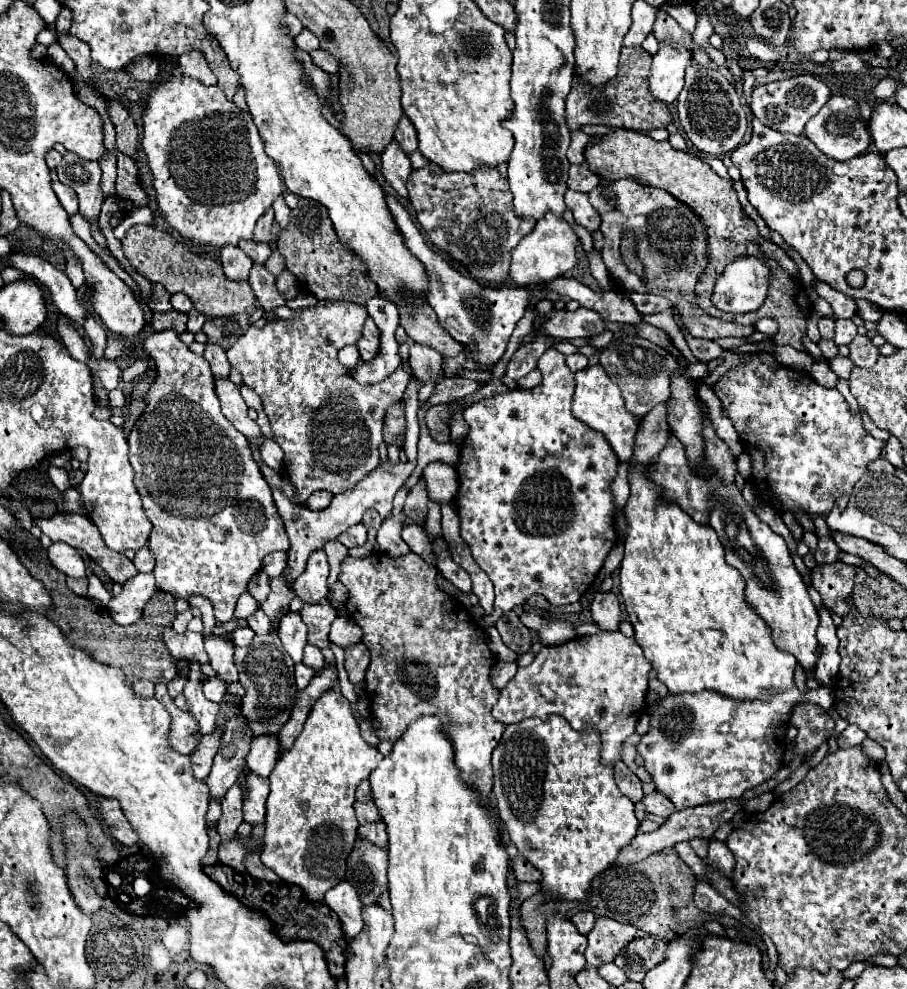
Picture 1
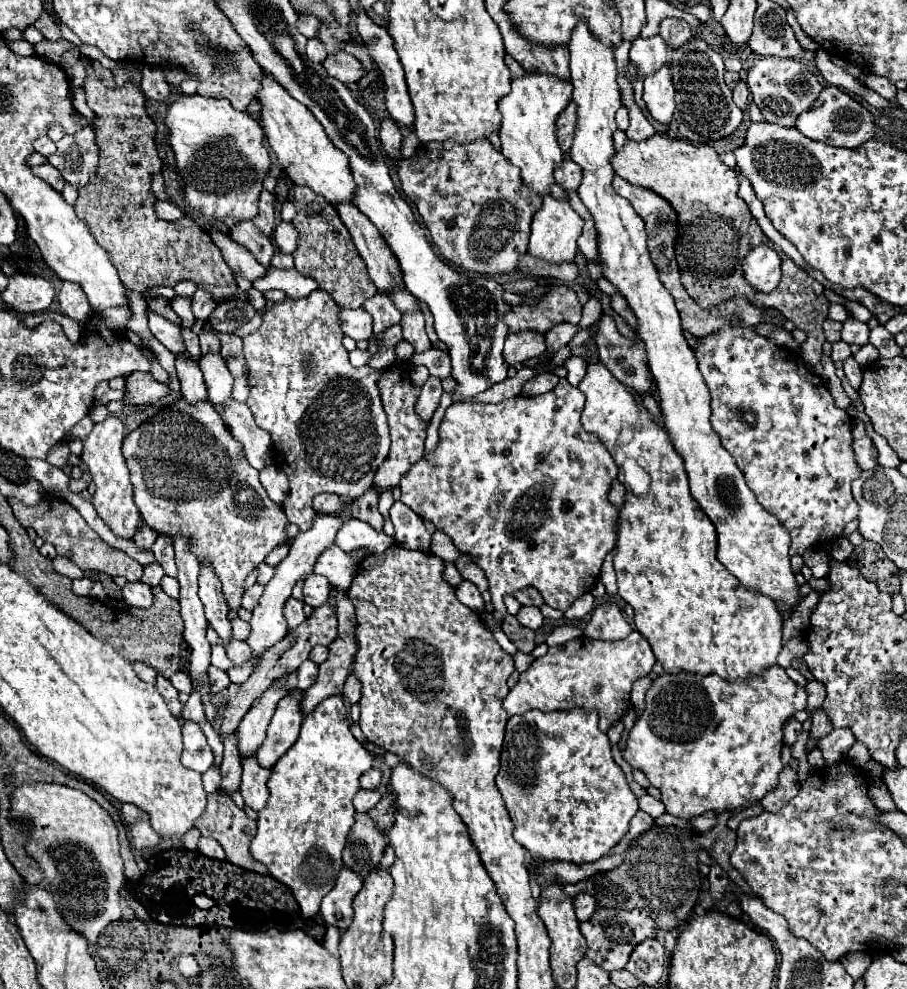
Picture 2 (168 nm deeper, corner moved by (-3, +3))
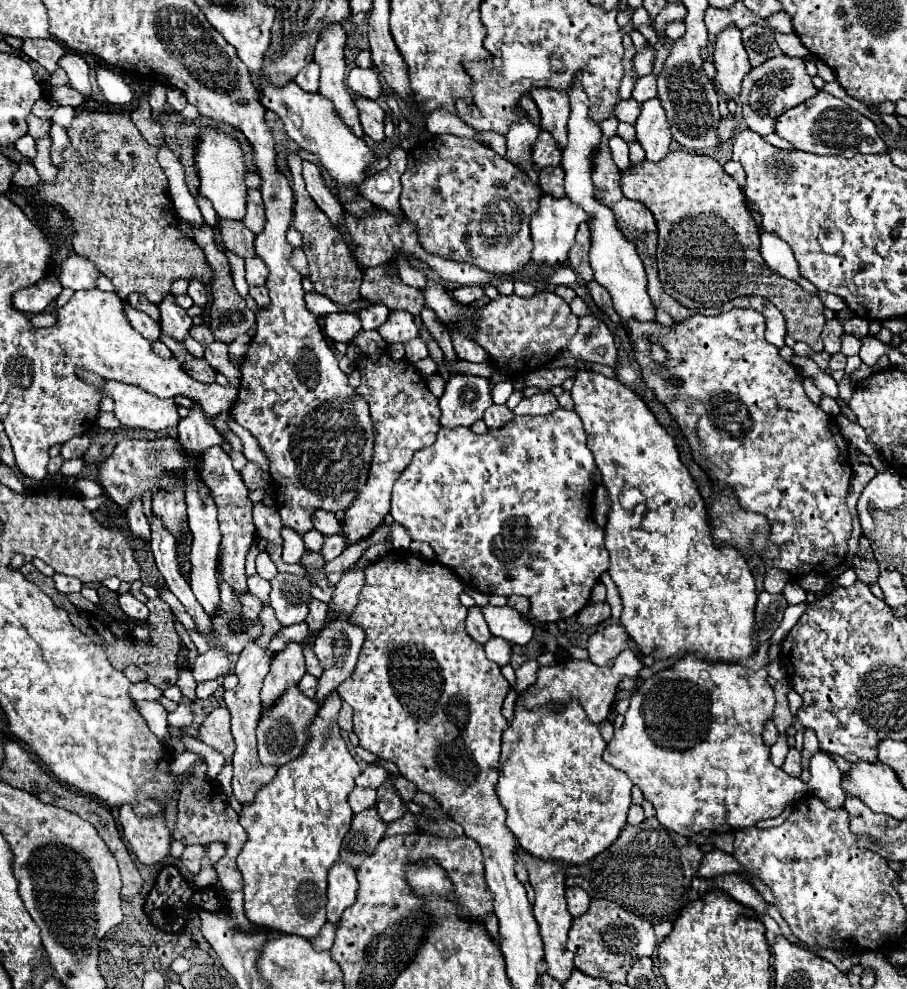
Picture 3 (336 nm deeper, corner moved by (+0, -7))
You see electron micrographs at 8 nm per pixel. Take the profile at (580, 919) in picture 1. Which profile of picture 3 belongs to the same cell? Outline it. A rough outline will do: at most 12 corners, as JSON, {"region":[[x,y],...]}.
{"region":[[568,888],[568,910],[574,918],[588,912],[590,898],[582,888]]}

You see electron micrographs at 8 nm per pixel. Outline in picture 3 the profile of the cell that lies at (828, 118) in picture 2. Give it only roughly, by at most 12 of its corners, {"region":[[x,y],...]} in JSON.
{"region":[[824,90],[774,132],[822,156],[888,152],[868,116]]}

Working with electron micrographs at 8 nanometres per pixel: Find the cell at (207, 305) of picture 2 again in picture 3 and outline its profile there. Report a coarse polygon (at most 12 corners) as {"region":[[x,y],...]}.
{"region":[[190,280],[188,296],[194,306],[206,308],[208,290],[202,282]]}

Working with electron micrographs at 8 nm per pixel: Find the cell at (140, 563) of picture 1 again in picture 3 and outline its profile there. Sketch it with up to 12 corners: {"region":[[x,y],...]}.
{"region":[[134,500],[126,510],[132,536],[150,542],[148,518],[142,500]]}

